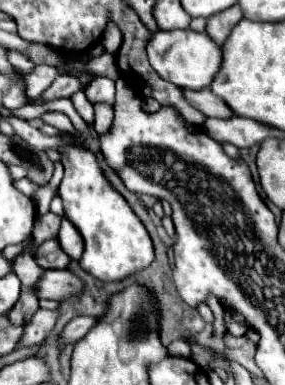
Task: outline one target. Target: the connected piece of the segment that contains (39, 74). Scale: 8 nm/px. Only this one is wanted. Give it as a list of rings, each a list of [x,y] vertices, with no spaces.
[[[39,64],[31,74],[25,76],[25,84],[27,84],[27,96],[30,99],[38,98],[57,76],[65,74],[65,70],[61,67],[54,67],[47,64]]]

